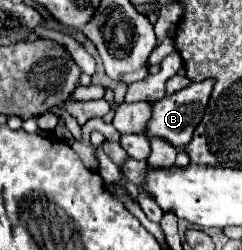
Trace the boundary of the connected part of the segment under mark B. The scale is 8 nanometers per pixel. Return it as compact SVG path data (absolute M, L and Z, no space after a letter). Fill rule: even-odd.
M203 80L203 82L193 82L191 86L165 96L163 100L153 104L153 118L151 124L147 124L145 128L145 136L159 136L161 140L167 140L171 146L175 148L185 148L191 142L193 130L197 128L199 120L203 118L203 112L207 108L209 96L211 96L211 80Z

